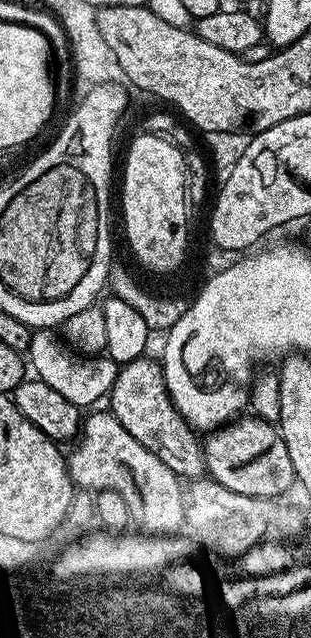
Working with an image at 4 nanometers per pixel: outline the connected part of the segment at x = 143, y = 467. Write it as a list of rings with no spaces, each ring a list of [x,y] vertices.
[[[94,409],[89,412],[82,420],[82,426],[76,436],[75,445],[68,451],[68,466],[70,469],[70,479],[74,482],[75,488],[85,489],[90,493],[99,491],[115,491],[128,501],[131,520],[135,524],[139,523],[141,530],[146,533],[153,533],[155,536],[170,535],[183,530],[185,521],[185,497],[184,487],[180,482],[179,476],[175,475],[172,469],[156,453],[144,449],[124,425],[108,409]]]

